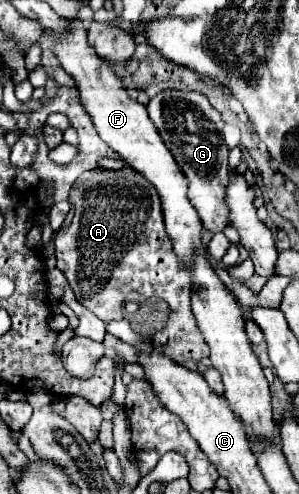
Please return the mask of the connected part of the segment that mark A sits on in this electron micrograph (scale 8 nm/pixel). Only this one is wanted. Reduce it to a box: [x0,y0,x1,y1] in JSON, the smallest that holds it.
[54,167,208,361]

